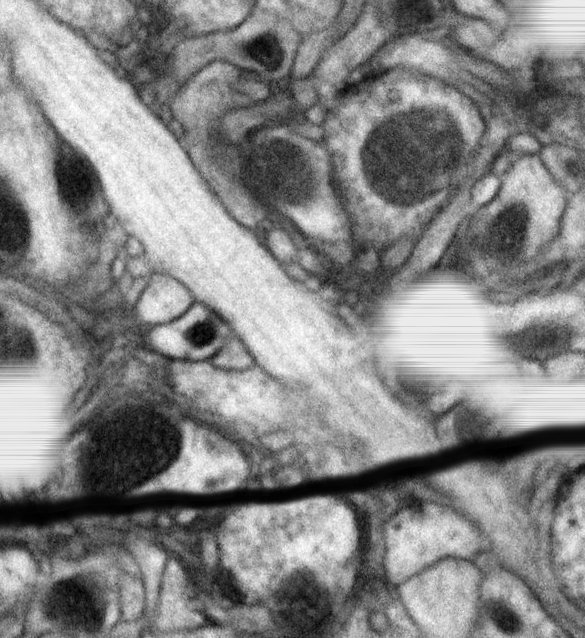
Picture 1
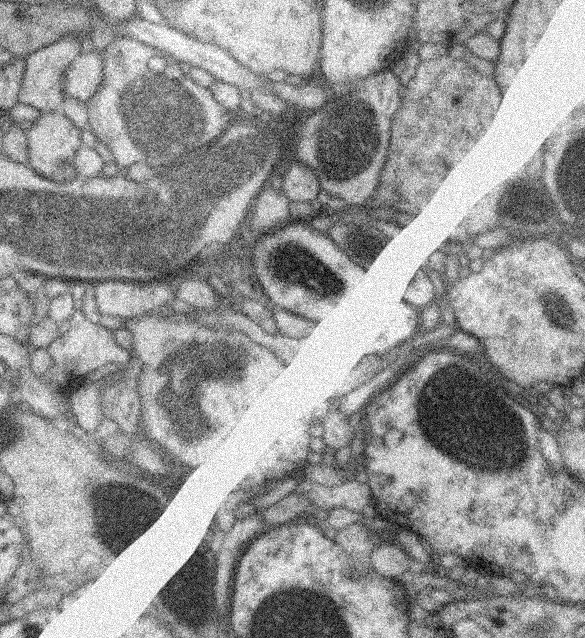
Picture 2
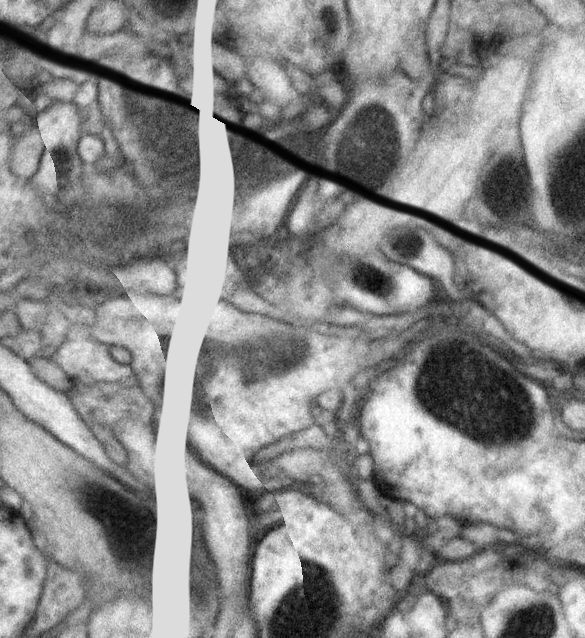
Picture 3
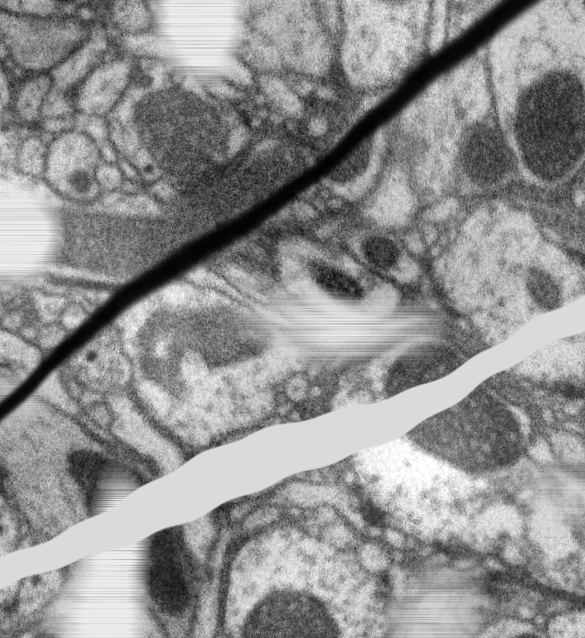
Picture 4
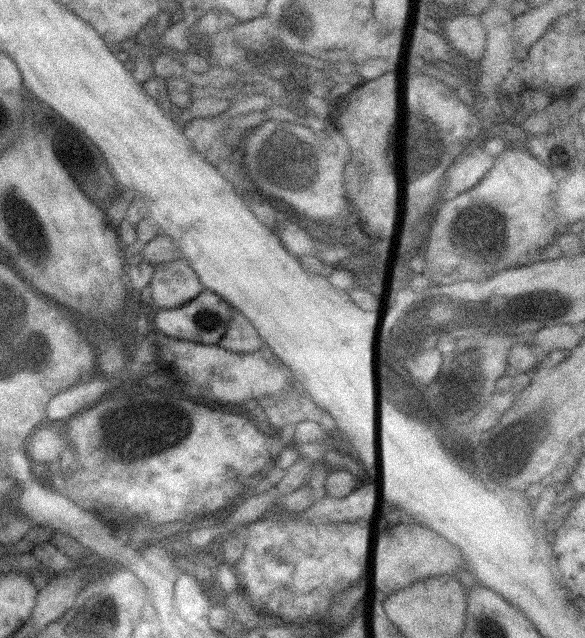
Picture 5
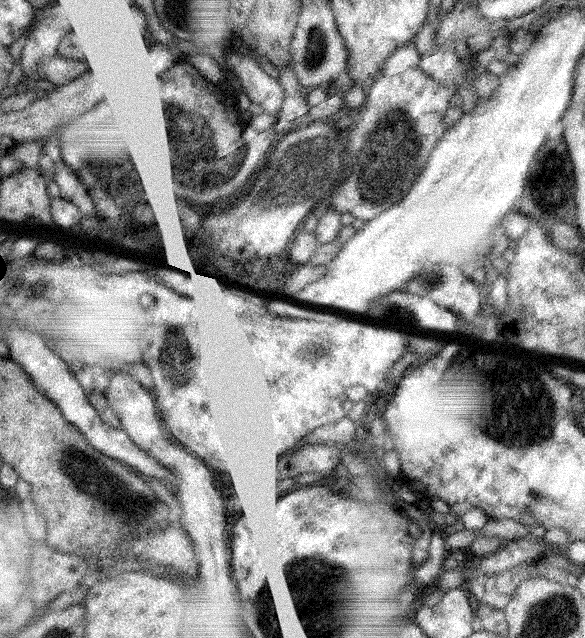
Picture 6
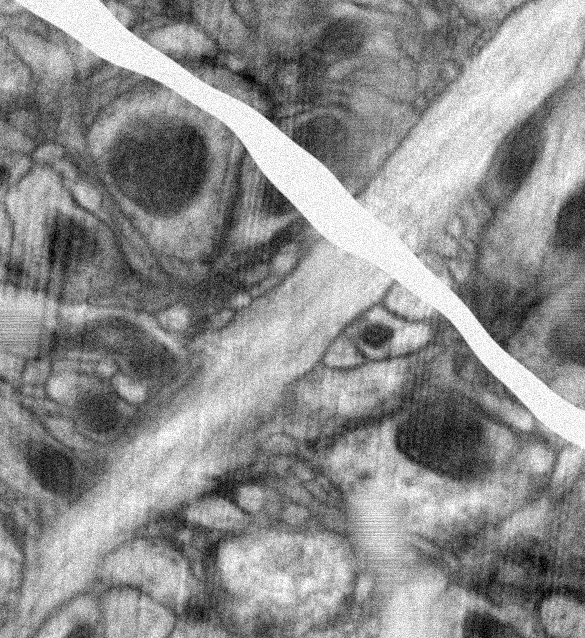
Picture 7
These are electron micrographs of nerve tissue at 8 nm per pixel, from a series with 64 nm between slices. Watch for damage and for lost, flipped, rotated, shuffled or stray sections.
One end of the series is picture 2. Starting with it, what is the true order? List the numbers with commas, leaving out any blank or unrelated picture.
2, 4, 3, 6, 1, 7, 5

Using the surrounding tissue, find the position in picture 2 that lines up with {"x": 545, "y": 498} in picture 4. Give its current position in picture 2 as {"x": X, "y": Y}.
{"x": 567, "y": 511}

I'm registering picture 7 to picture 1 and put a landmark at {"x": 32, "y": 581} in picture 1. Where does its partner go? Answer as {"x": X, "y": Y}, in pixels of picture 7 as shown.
{"x": 536, "y": 627}

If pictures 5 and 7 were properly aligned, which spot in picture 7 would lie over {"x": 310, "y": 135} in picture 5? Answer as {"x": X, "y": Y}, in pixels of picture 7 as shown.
{"x": 298, "y": 121}

